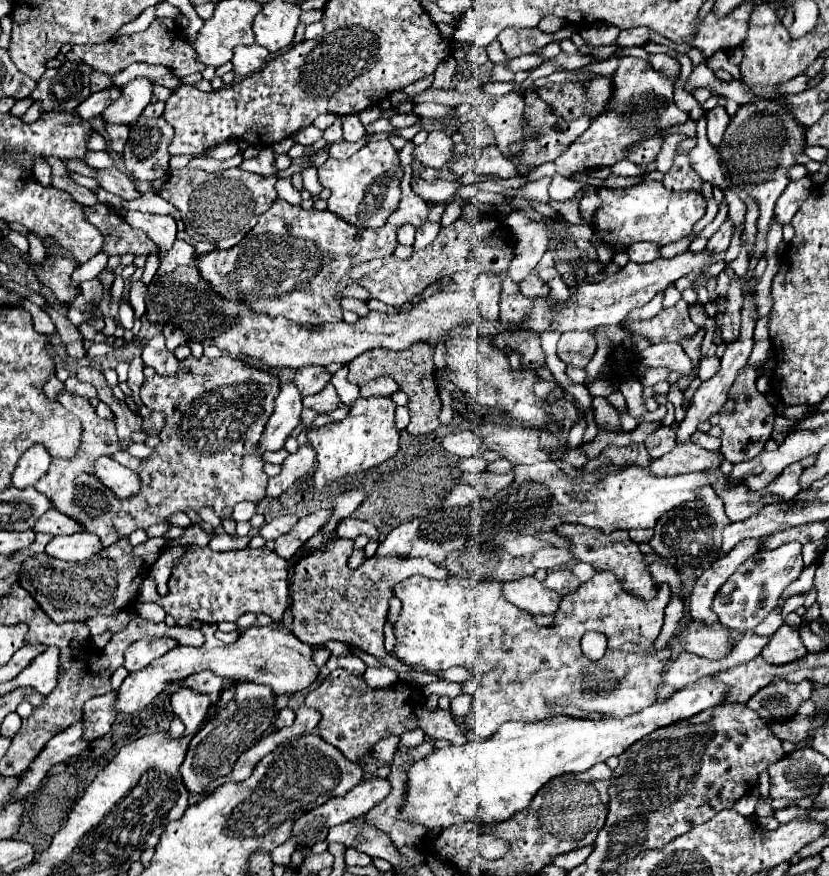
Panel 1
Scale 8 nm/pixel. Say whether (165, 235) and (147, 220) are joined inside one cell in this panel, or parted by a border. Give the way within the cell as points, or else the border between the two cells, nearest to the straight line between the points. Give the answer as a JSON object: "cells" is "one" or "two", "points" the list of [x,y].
{"cells":"one","points":[[154,230]]}

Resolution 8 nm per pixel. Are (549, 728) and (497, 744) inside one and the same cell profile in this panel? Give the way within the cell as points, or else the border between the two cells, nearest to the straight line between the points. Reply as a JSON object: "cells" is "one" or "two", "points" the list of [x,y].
{"cells":"one","points":[[505,745]]}

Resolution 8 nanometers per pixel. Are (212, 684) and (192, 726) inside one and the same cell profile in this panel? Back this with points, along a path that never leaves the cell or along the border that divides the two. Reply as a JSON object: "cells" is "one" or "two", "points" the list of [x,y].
{"cells":"two","points":[[181,683],[183,686],[186,686],[187,688],[194,689],[195,692],[205,693],[207,694],[207,696],[212,696]]}

